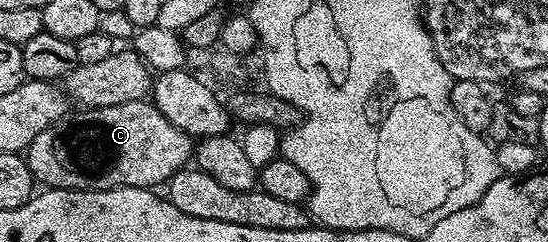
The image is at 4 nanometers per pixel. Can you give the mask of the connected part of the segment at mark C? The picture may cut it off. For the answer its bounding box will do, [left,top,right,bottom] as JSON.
[26,99,195,192]

